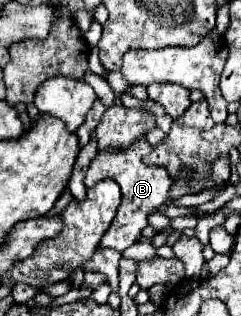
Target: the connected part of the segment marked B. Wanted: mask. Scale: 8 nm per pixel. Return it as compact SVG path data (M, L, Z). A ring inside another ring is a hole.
M142 136L140 140L132 142L128 148L106 148L100 150L98 156L94 156L92 164L88 166L84 184L90 188L96 182L104 180L104 178L112 178L120 184L122 188L122 204L108 228L108 232L104 232L104 240L100 240L100 248L114 248L124 252L128 246L132 246L138 238L142 228L148 226L146 216L152 214L160 204L164 204L168 200L168 190L172 186L172 178L168 176L166 168L156 168L156 166L146 166L142 162L144 156L148 156L152 152L152 146L148 144L148 140Z

